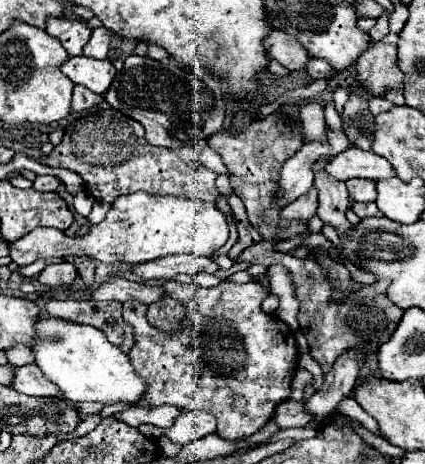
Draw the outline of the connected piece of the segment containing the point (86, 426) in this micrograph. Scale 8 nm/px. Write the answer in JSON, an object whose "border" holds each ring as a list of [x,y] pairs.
{"border":[[[92,414],[92,416],[88,416],[88,418],[84,418],[80,424],[78,424],[78,428],[72,432],[72,434],[68,434],[68,436],[64,436],[64,440],[68,440],[68,438],[78,438],[78,436],[84,436],[84,434],[88,434],[88,432],[92,432],[96,426],[98,426],[98,422],[100,422],[100,414]]]}

